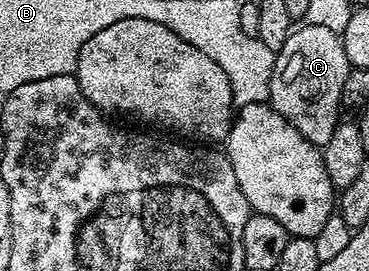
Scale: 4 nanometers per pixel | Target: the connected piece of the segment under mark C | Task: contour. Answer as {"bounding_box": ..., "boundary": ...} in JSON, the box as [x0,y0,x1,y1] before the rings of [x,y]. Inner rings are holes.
{"bounding_box":[268,25,350,148],"boundary":[[[298,25],[290,33],[283,48],[276,51],[268,105],[277,110],[279,116],[286,118],[314,146],[324,148],[339,121],[337,112],[342,109],[340,97],[350,69],[340,33],[330,28]]]}

